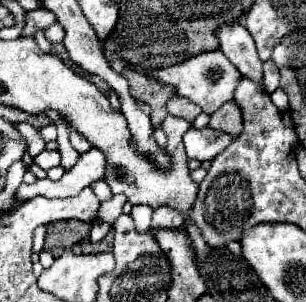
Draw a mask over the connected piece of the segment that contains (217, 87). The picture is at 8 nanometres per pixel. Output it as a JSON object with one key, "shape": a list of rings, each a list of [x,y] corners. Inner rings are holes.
{"shape":[[[220,50],[198,54],[198,56],[182,62],[182,64],[152,70],[150,76],[164,82],[164,84],[174,86],[180,96],[198,104],[202,108],[202,112],[206,112],[208,115],[216,112],[224,102],[234,98],[234,88],[238,86],[238,80],[242,80],[240,72],[234,68],[234,64],[230,64],[230,60],[226,60],[226,56],[222,56]]]}

